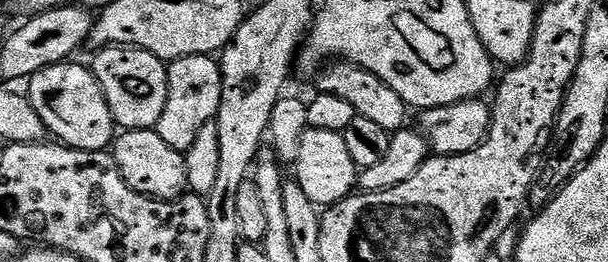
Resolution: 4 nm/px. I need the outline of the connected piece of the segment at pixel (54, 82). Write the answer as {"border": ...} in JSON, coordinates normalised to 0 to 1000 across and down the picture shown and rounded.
{"border":[[[123,237],[95,240],[67,263],[51,290],[41,359],[51,382],[54,416],[61,416],[61,439],[77,481],[79,504],[104,557],[128,576],[178,573],[192,511],[192,473],[179,416],[179,385],[173,385],[173,355],[156,305],[155,267]]]}

